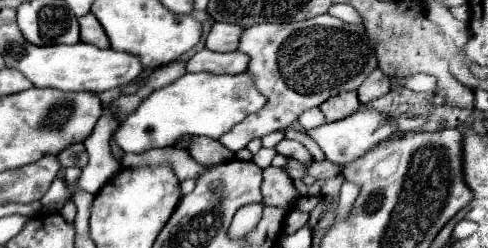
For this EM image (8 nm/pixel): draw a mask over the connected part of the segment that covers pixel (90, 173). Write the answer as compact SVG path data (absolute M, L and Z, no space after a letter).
M104 114L98 120L90 138L86 138L84 146L90 160L88 166L82 170L80 180L76 182L78 188L90 194L98 194L98 190L102 190L102 186L110 182L110 178L114 178L114 172L122 170L122 162L114 158L110 148L110 136L118 124L120 122L114 120L110 114Z

